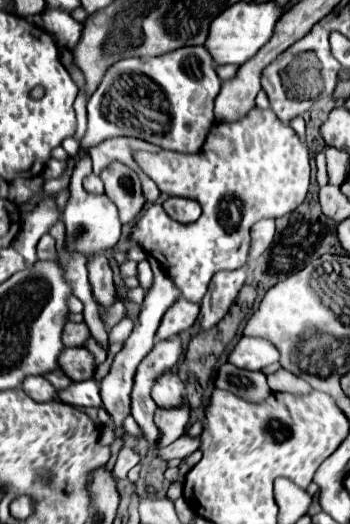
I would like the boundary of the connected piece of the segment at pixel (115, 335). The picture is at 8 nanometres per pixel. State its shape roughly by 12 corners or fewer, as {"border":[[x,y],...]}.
{"border":[[126,315],[110,331],[110,343],[124,341],[134,327],[130,315]]}

